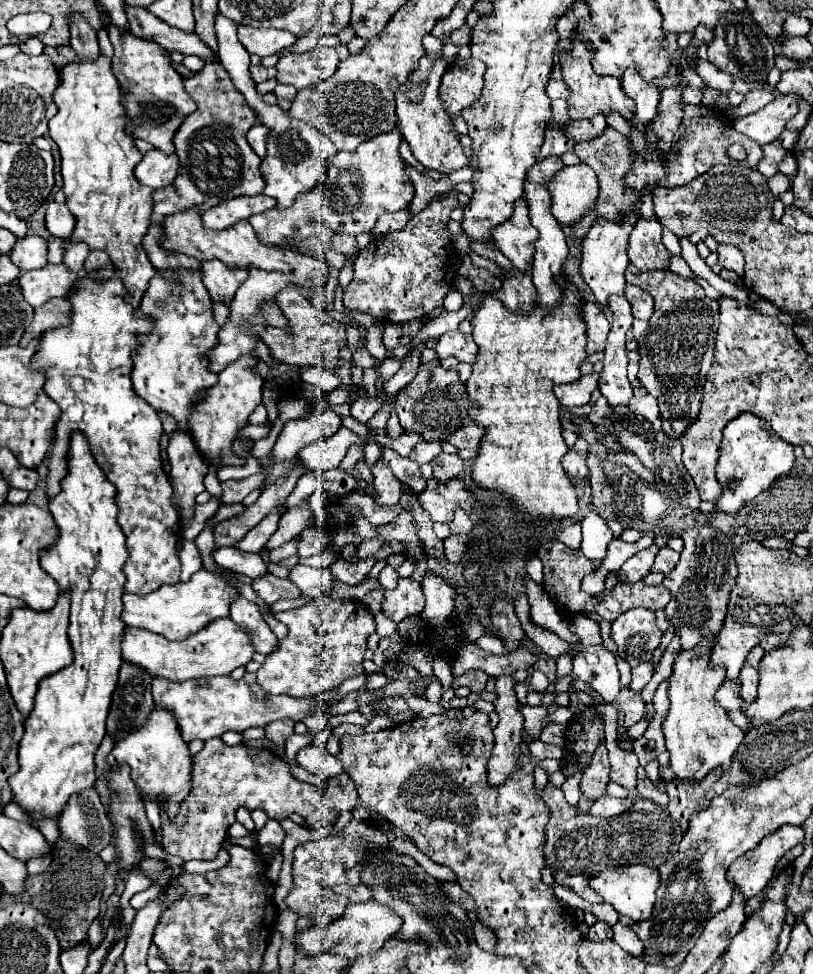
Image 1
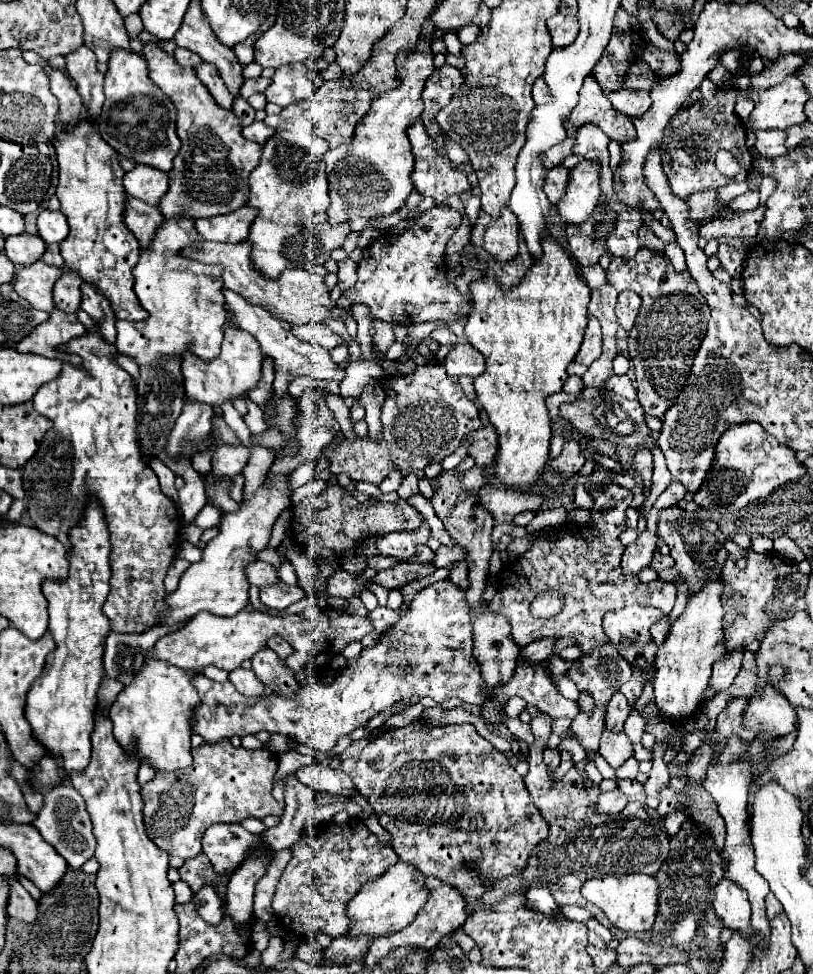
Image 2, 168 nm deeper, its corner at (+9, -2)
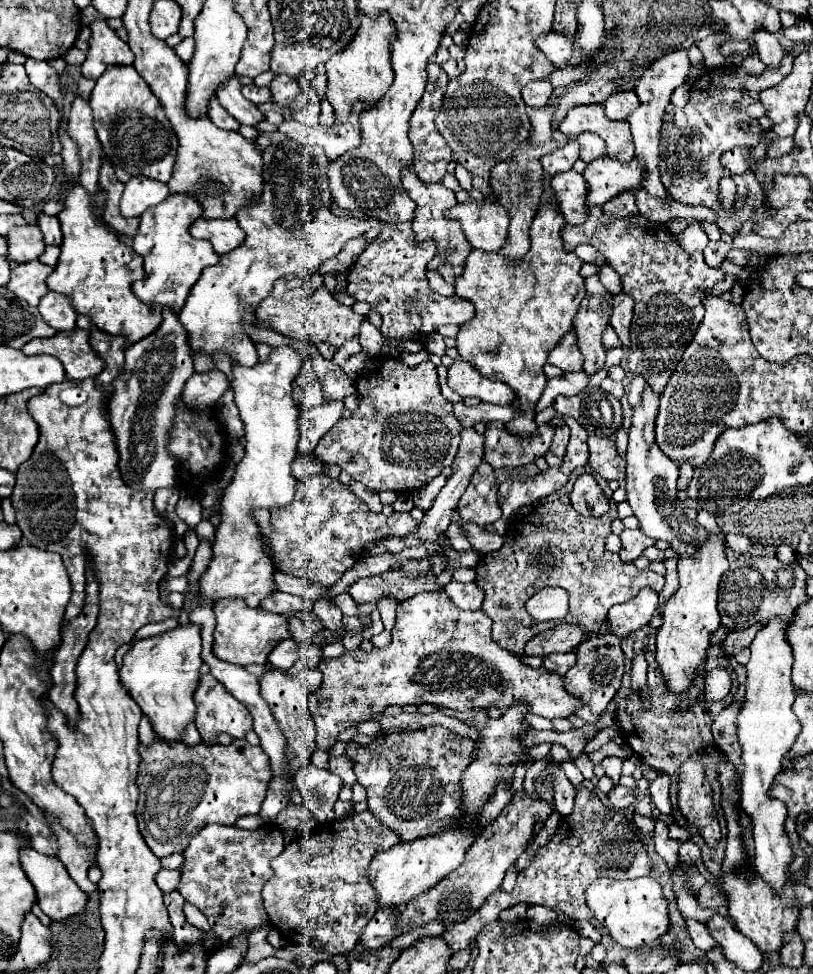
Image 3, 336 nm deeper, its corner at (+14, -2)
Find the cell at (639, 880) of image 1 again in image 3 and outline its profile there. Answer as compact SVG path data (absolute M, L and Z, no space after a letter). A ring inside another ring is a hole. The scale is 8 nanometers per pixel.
M650 875L630 881L616 881L616 879L600 879L588 887L586 893L588 907L592 909L594 917L608 929L616 943L628 949L650 947L660 937L670 931L668 919L668 901L662 893L662 887Z

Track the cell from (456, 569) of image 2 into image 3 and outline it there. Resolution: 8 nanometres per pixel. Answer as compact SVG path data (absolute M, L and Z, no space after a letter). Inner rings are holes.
M450 581L444 591L446 591L446 595L452 599L452 603L458 609L476 611L476 609L482 607L484 591L476 583L456 583L456 581Z

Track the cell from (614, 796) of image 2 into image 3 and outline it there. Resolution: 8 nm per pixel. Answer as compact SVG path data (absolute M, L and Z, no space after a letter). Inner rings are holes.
M616 785L616 787L610 791L608 799L610 799L610 805L612 805L614 809L628 809L628 807L634 805L634 801L636 801L636 791L630 789L630 787Z

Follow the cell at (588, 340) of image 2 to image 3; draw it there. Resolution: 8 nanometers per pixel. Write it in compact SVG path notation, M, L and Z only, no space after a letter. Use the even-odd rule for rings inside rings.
M568 333L560 339L560 343L550 351L548 363L554 367L560 367L562 371L582 371L584 357L576 345L576 333Z

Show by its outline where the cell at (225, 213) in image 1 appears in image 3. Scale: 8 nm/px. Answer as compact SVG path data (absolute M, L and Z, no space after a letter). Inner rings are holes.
M196 219L190 225L190 235L210 241L218 255L230 253L244 241L244 231L234 219Z

